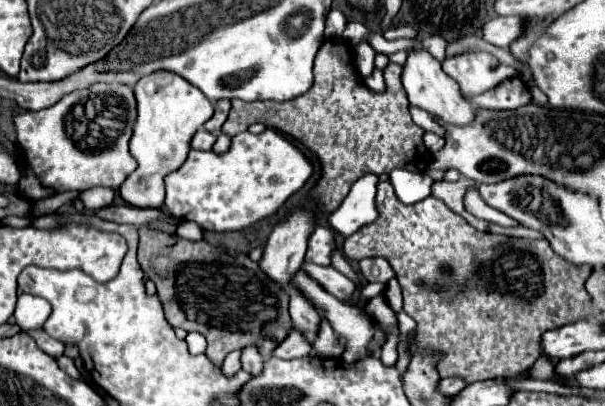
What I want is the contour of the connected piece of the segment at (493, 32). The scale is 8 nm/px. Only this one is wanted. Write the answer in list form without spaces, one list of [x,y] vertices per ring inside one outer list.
[[[494,17],[486,21],[482,27],[482,39],[502,49],[508,47],[514,39],[518,39],[520,33],[522,33],[520,17]]]

